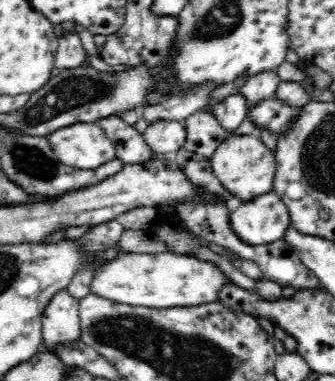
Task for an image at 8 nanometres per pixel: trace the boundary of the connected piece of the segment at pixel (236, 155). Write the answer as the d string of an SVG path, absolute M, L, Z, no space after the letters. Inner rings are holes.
M230 134L214 151L211 168L232 197L237 197L242 202L252 201L259 195L273 191L277 168L275 150L270 150L257 134Z

